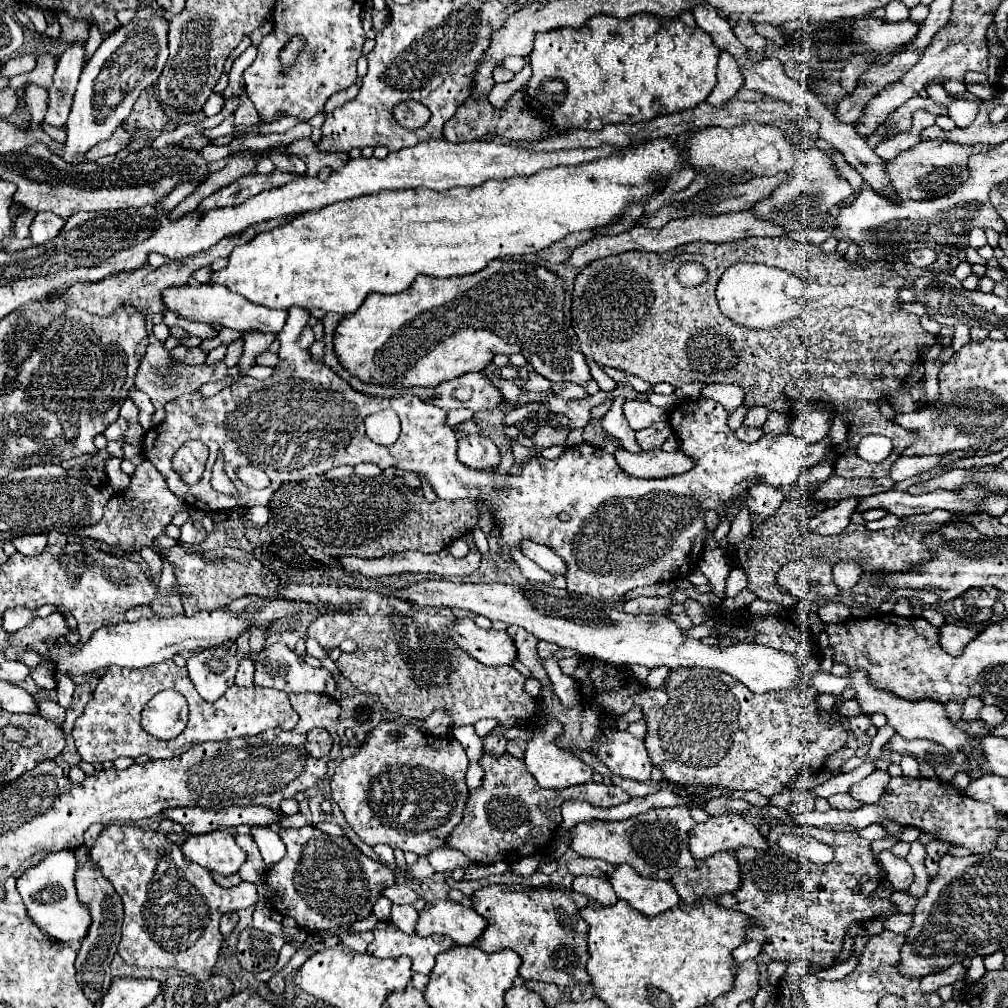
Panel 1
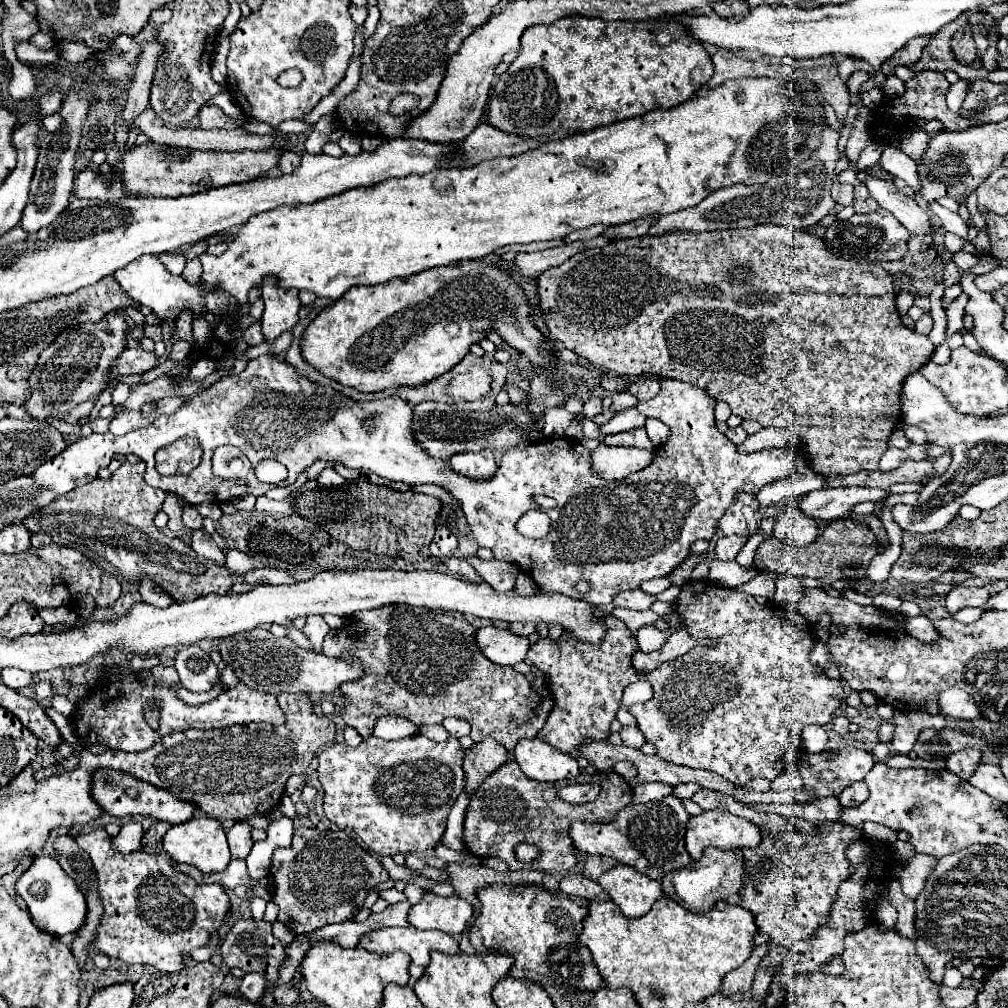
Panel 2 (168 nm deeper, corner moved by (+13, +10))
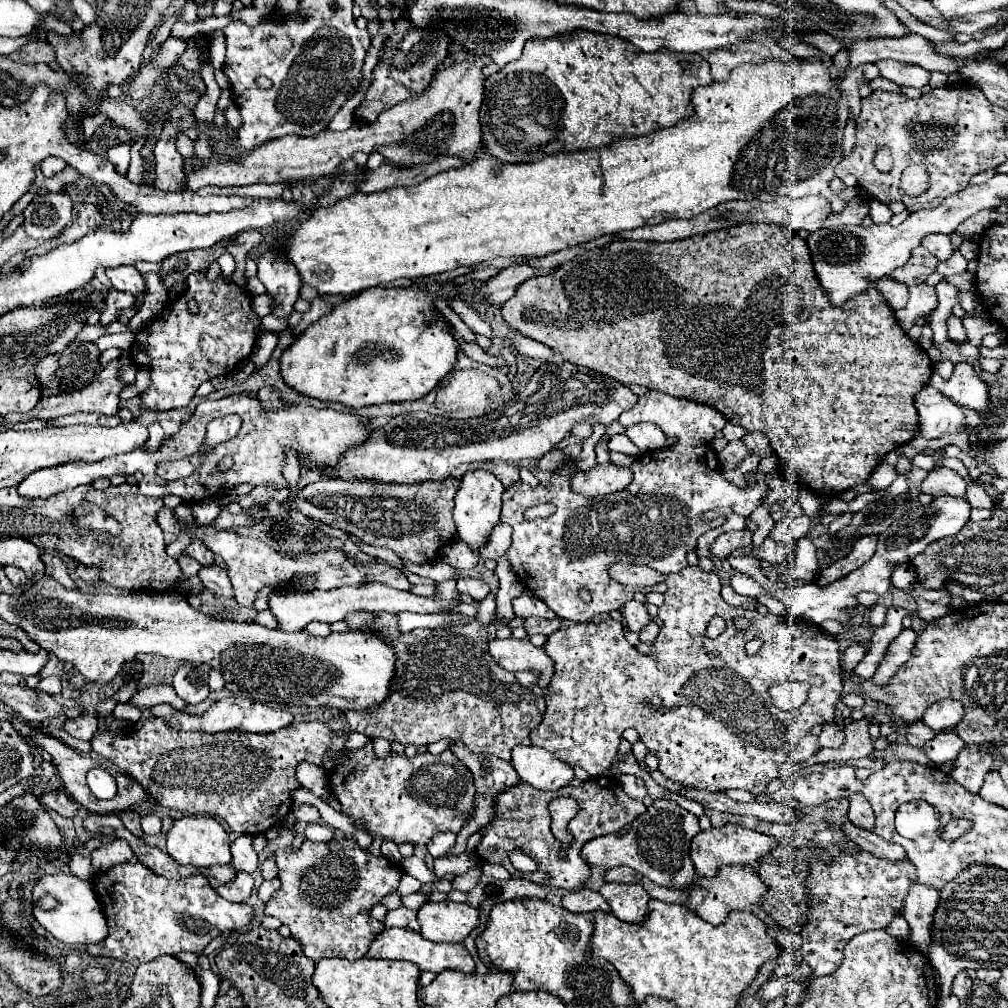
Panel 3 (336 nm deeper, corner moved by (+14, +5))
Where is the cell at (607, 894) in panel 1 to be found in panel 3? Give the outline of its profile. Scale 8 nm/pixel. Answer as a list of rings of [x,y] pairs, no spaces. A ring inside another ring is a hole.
[[[576,889],[562,897],[562,907],[574,913],[588,913],[588,911],[610,911],[610,905],[604,901],[604,897],[598,891],[592,889]]]

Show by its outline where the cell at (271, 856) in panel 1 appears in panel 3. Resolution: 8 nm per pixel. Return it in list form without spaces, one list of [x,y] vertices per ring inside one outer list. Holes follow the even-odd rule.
[[[238,871],[236,879],[234,879],[230,885],[220,885],[216,891],[218,891],[220,897],[224,897],[226,901],[244,903],[244,901],[248,901],[248,897],[252,895],[252,889],[254,889],[254,877],[252,877],[252,873]]]

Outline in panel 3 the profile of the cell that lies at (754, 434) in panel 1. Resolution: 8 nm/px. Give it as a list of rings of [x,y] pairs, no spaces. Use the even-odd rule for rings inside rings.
[[[736,439],[736,441],[730,441],[720,453],[718,453],[718,459],[720,459],[720,465],[724,469],[732,469],[736,463],[740,463],[744,457],[748,455],[748,447],[742,443],[742,439]]]

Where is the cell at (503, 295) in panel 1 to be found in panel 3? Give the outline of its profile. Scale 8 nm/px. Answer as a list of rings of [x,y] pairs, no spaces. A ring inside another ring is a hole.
[[[444,281],[444,283],[412,283],[408,287],[374,287],[374,289],[364,289],[360,295],[356,297],[350,297],[342,303],[338,303],[328,315],[324,315],[322,319],[318,319],[314,325],[310,325],[282,355],[280,359],[280,373],[284,377],[284,381],[288,385],[292,385],[296,391],[308,395],[308,397],[316,397],[316,399],[322,399],[322,401],[338,401],[346,407],[354,407],[354,409],[360,409],[364,405],[380,405],[380,403],[392,403],[392,401],[414,401],[418,397],[424,397],[426,393],[430,393],[430,389],[434,389],[434,385],[438,385],[438,381],[442,377],[446,377],[446,373],[450,373],[450,369],[454,369],[456,365],[456,357],[458,357],[458,341],[452,337],[452,333],[448,331],[448,319],[436,309],[436,299],[442,299],[446,301],[448,305],[454,301],[454,299],[462,299],[462,293],[460,293],[460,287],[452,281]]]

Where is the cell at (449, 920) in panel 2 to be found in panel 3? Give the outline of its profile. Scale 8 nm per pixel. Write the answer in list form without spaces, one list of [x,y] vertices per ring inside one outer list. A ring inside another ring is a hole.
[[[424,903],[418,911],[420,933],[430,941],[462,943],[466,935],[478,925],[478,911],[468,903]]]

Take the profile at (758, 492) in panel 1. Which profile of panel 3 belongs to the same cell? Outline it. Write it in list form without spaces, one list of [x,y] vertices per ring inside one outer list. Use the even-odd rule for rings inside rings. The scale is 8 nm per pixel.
[[[740,529],[740,531],[732,531],[732,533],[724,533],[720,535],[714,545],[710,547],[712,555],[718,557],[718,559],[726,559],[732,551],[740,549],[740,547],[748,547],[750,545],[750,539],[752,537],[752,531],[750,529]]]

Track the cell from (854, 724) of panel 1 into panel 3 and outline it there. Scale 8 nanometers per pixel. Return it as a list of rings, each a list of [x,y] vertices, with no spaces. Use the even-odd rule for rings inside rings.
[[[830,723],[822,729],[822,733],[818,735],[818,743],[820,747],[832,747],[832,749],[838,749],[840,745],[844,745],[844,729],[838,725],[838,723]]]

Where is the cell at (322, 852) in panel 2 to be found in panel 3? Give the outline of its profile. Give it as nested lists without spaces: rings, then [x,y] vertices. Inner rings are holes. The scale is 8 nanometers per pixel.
[[[350,837],[344,839],[332,839],[328,843],[314,843],[304,841],[298,849],[276,849],[276,863],[278,863],[278,879],[282,881],[282,887],[276,891],[276,895],[266,903],[266,915],[272,915],[282,921],[282,925],[290,927],[292,937],[300,943],[304,955],[312,961],[324,959],[324,957],[344,957],[348,961],[362,959],[374,941],[376,933],[382,931],[382,923],[376,919],[370,919],[370,911],[380,899],[388,893],[394,893],[398,887],[398,881],[402,877],[402,871],[392,865],[388,859],[376,859],[368,851],[360,849],[358,843]]]

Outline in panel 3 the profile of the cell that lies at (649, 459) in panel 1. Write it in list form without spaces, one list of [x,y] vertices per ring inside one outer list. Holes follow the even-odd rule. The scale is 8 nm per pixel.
[[[598,463],[588,471],[578,471],[572,477],[572,485],[586,497],[600,497],[606,493],[622,491],[632,481],[632,469],[614,463]]]

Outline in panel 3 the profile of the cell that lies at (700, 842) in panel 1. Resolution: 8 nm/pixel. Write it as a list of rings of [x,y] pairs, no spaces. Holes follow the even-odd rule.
[[[728,823],[724,827],[710,827],[706,831],[700,831],[690,845],[690,859],[696,867],[696,871],[704,877],[714,877],[720,865],[750,865],[764,857],[772,847],[776,845],[776,839],[770,835],[762,835],[756,831],[750,831],[746,827]]]

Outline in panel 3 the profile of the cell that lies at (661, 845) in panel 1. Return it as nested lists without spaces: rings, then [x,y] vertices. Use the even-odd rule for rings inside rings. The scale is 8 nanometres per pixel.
[[[654,801],[652,807],[640,817],[636,817],[630,825],[624,827],[624,833],[610,833],[584,843],[580,857],[588,865],[598,865],[602,869],[626,865],[650,881],[668,887],[668,889],[684,889],[694,881],[694,865],[690,861],[690,841],[700,831],[698,817],[684,811],[676,803],[670,801]]]

